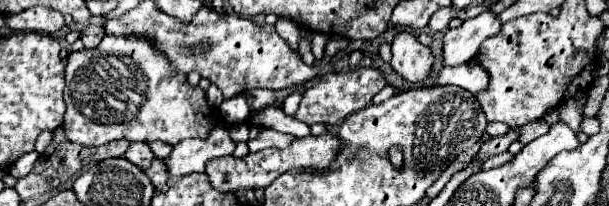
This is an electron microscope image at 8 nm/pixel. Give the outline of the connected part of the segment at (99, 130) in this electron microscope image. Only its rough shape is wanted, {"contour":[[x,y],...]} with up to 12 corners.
{"contour":[[153,44],[65,64],[65,138],[177,144],[223,118]]}

